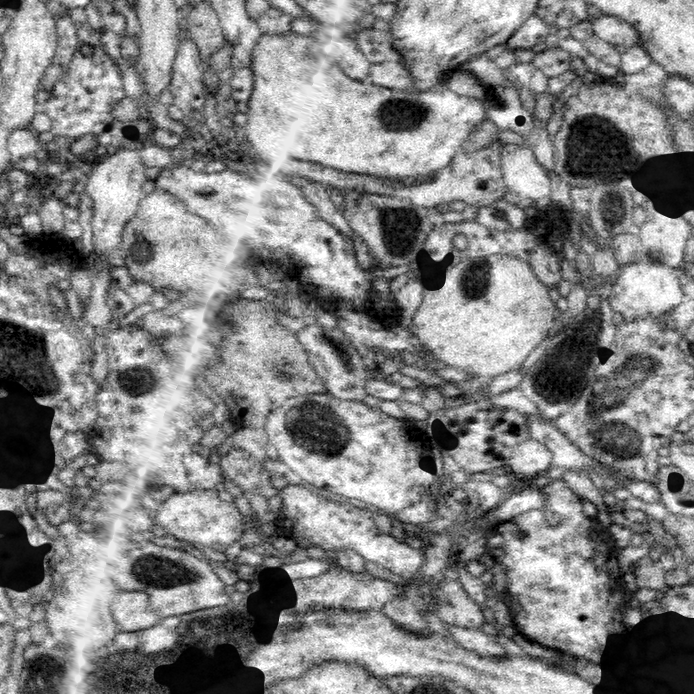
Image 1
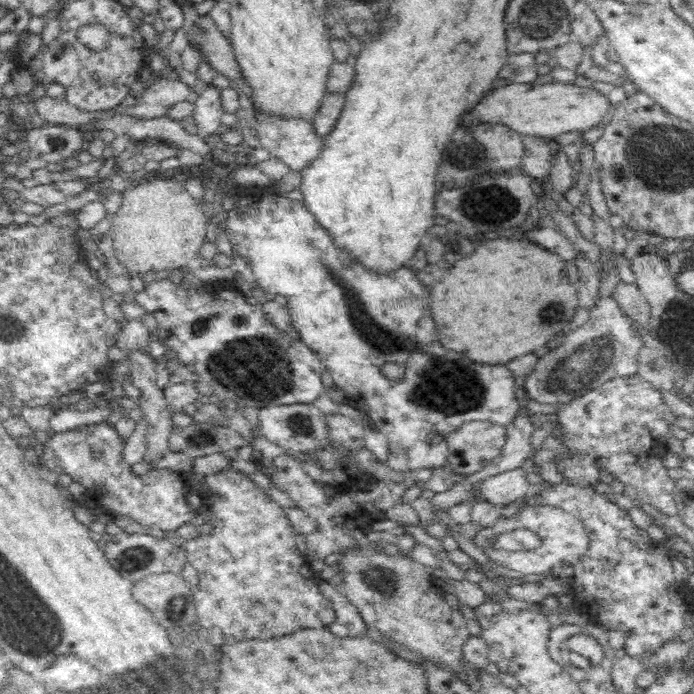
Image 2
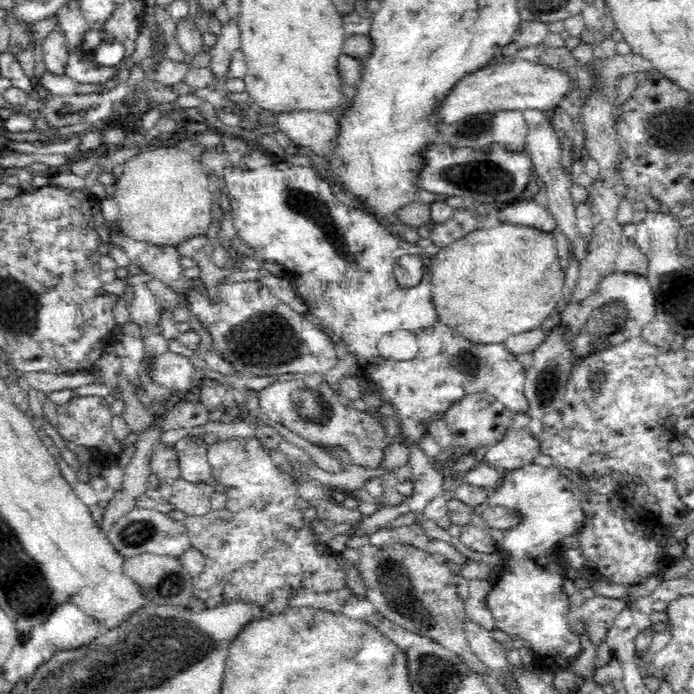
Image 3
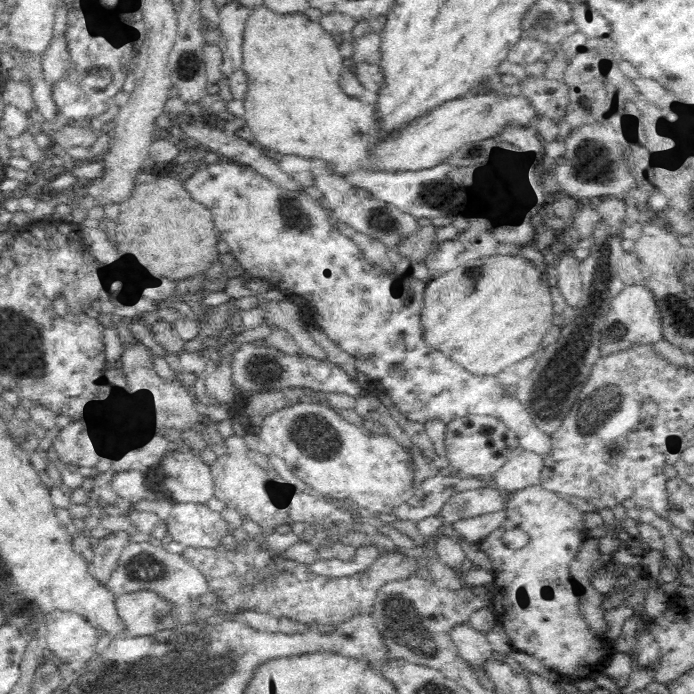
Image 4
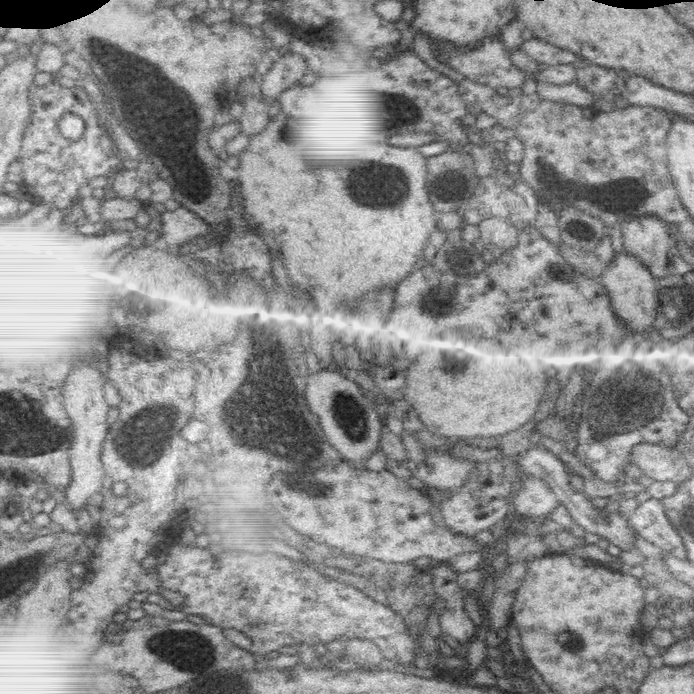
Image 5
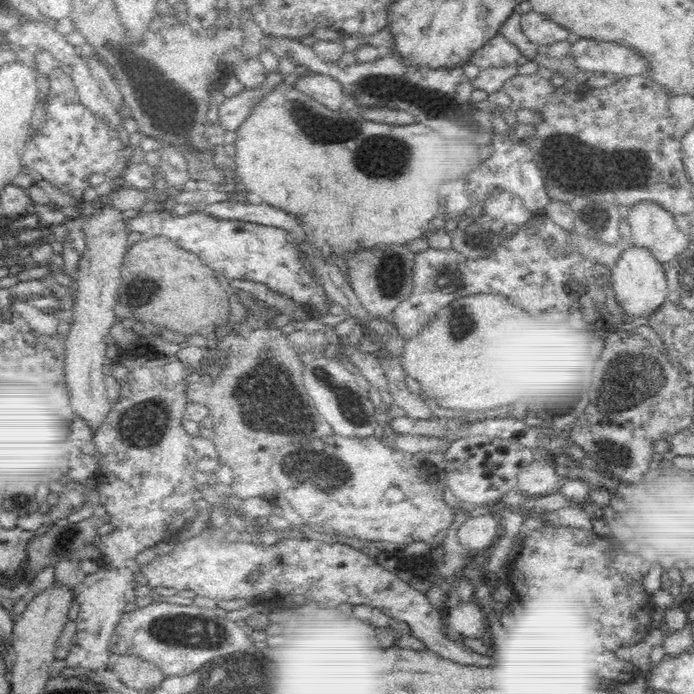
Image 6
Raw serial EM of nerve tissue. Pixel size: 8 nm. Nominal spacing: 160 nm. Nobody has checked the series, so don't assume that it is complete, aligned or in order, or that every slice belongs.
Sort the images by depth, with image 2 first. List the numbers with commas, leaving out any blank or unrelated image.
2, 3, 4, 1, 6, 5

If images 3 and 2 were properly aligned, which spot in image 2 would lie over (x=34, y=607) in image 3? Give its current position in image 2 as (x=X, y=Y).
(x=35, y=637)

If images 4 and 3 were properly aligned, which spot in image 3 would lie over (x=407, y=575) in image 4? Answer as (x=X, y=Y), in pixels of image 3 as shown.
(x=407, y=548)

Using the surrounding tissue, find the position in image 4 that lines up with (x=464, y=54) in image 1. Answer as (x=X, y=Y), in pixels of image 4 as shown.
(x=462, y=61)

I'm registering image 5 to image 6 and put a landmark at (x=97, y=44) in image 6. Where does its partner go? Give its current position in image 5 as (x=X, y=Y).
(x=94, y=52)

